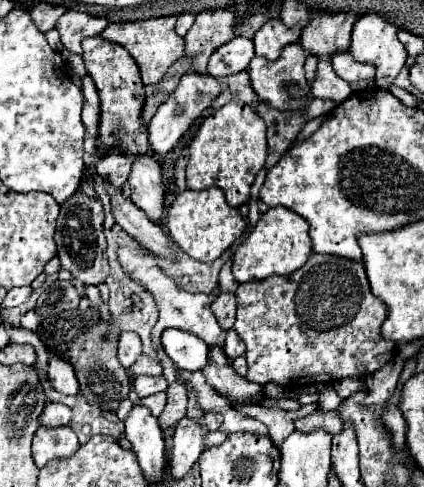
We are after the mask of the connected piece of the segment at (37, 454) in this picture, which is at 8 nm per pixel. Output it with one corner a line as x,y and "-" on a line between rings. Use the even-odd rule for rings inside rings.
40,426
34,434
34,462
38,468
44,468
52,458
68,458
80,448
78,438
70,426
62,428
44,428

